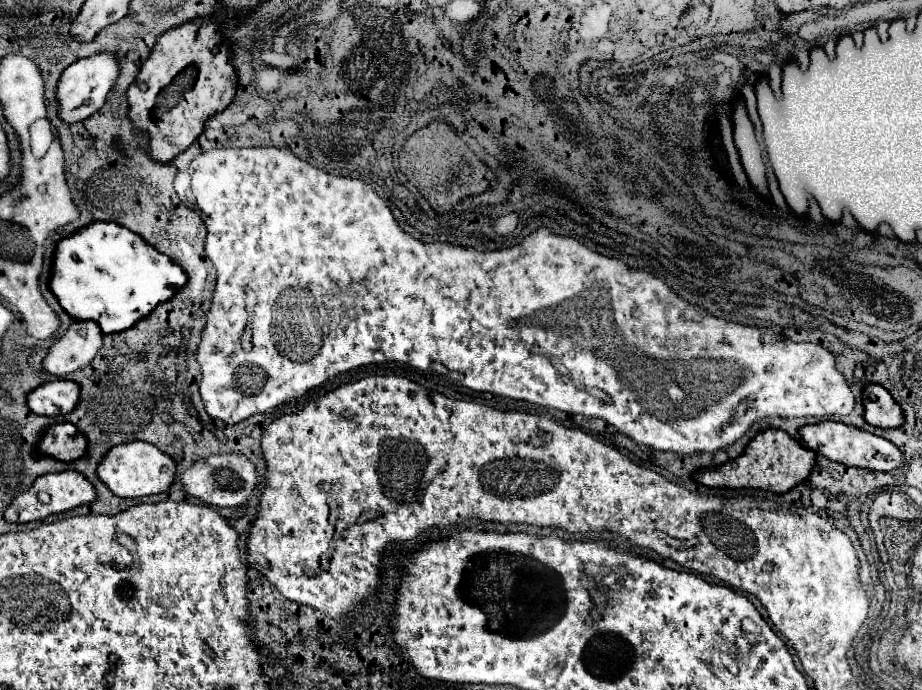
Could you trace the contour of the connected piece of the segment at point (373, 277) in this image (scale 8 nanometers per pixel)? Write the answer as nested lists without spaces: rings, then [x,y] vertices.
[[[290,148],[208,150],[196,156],[186,172],[190,176],[190,190],[194,194],[194,202],[208,228],[206,254],[214,262],[218,272],[212,306],[208,312],[206,326],[202,330],[202,342],[196,352],[198,364],[202,368],[200,394],[206,412],[212,418],[224,420],[226,424],[238,424],[254,414],[272,410],[292,398],[302,398],[308,390],[320,386],[322,382],[336,374],[375,362],[376,364],[404,362],[422,371],[429,370],[432,363],[439,363],[463,375],[460,383],[456,385],[514,400],[526,400],[538,406],[548,406],[570,414],[602,418],[608,424],[612,424],[620,434],[632,438],[638,444],[650,446],[654,450],[676,452],[682,456],[698,452],[718,452],[738,442],[750,430],[750,426],[762,418],[774,416],[820,418],[826,414],[848,416],[854,410],[856,398],[852,394],[848,380],[844,380],[844,374],[836,368],[836,356],[832,356],[832,352],[828,352],[820,344],[792,342],[790,338],[786,340],[764,326],[748,326],[716,318],[710,312],[698,308],[696,304],[682,300],[676,292],[672,292],[662,280],[652,276],[648,270],[630,268],[626,262],[598,254],[588,246],[580,244],[576,238],[558,236],[546,226],[536,228],[536,232],[526,236],[518,246],[494,252],[488,250],[478,252],[468,246],[444,242],[424,244],[400,228],[386,202],[372,190],[370,184],[361,179],[344,178],[312,168]]]

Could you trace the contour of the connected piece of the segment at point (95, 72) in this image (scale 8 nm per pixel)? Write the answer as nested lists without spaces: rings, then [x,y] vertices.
[[[100,52],[70,64],[62,72],[56,92],[56,98],[60,100],[60,118],[68,124],[74,124],[98,112],[104,106],[104,100],[112,90],[112,84],[116,84],[118,74],[120,74],[120,56],[116,56],[116,52]]]

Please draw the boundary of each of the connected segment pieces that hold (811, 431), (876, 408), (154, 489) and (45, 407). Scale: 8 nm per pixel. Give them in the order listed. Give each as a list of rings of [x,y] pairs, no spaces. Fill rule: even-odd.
[[[818,422],[818,424],[808,424],[800,428],[800,442],[810,448],[818,450],[824,456],[828,456],[834,462],[840,462],[844,466],[854,466],[854,468],[866,468],[874,472],[890,472],[896,468],[904,466],[904,454],[898,446],[888,442],[886,438],[880,438],[876,434],[870,434],[866,430],[860,430],[856,426],[840,424],[840,422]]]
[[[868,384],[864,388],[864,408],[864,418],[872,426],[900,428],[904,424],[904,410],[884,386]]]
[[[128,442],[114,446],[104,460],[98,466],[98,476],[102,482],[108,484],[108,488],[120,496],[120,498],[140,498],[140,496],[150,496],[150,494],[160,494],[168,492],[174,476],[176,476],[176,462],[164,454],[160,448],[156,448],[150,442]]]
[[[54,380],[28,394],[28,406],[40,416],[68,414],[80,402],[80,386],[72,380]]]

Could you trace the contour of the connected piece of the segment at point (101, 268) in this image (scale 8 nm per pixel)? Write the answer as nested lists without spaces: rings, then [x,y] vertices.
[[[94,222],[70,238],[58,242],[50,278],[50,290],[56,294],[60,306],[76,320],[94,320],[104,334],[116,334],[132,328],[138,320],[150,316],[158,304],[170,300],[184,284],[186,274],[178,264],[160,254],[156,248],[150,248],[150,244],[132,230],[114,222]]]

